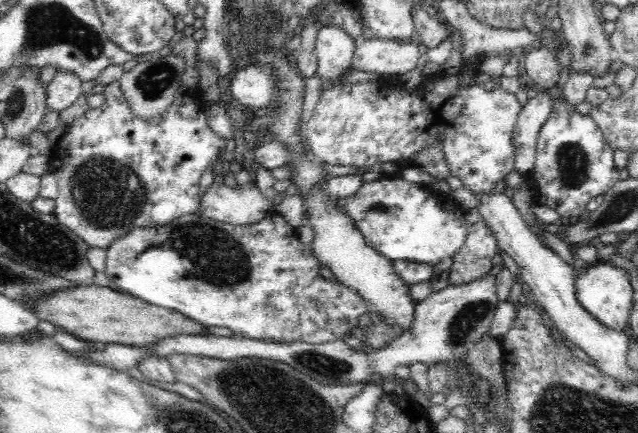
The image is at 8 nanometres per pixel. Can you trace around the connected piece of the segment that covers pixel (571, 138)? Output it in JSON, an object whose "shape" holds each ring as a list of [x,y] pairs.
{"shape":[[[565,98],[555,99],[553,113],[542,125],[536,141],[536,159],[534,166],[529,171],[530,186],[533,190],[533,201],[538,205],[547,205],[559,213],[562,222],[576,220],[580,215],[587,212],[587,203],[597,197],[607,193],[617,181],[619,181],[619,169],[613,163],[613,149],[603,136],[603,132],[588,115],[579,115],[575,111],[575,106],[565,100]]]}

